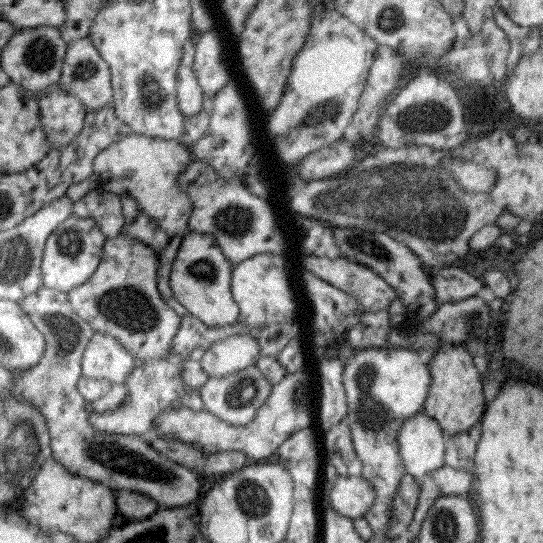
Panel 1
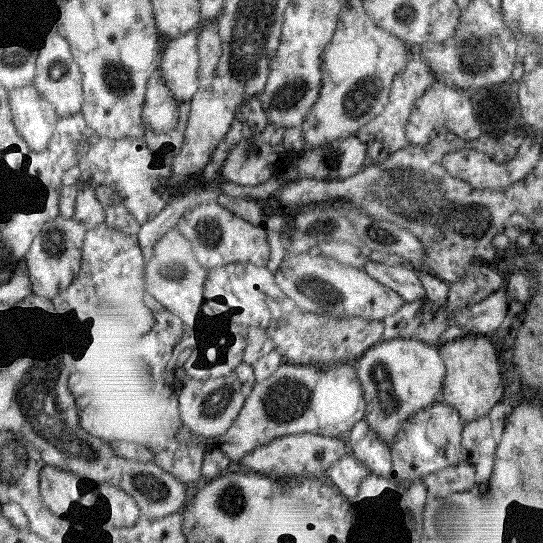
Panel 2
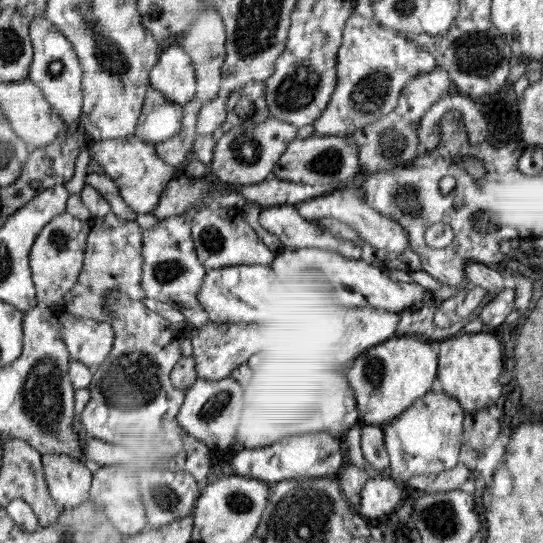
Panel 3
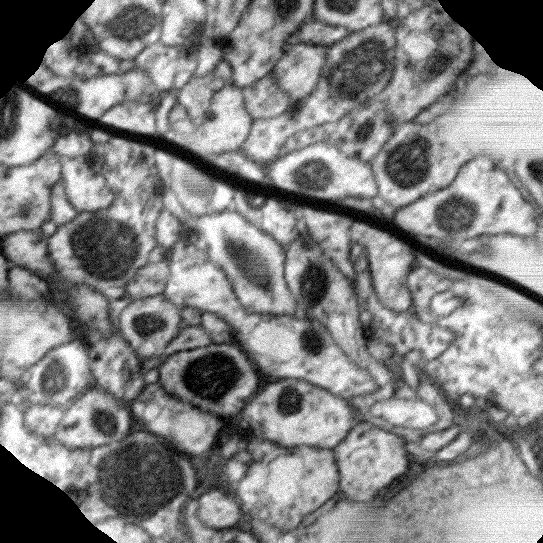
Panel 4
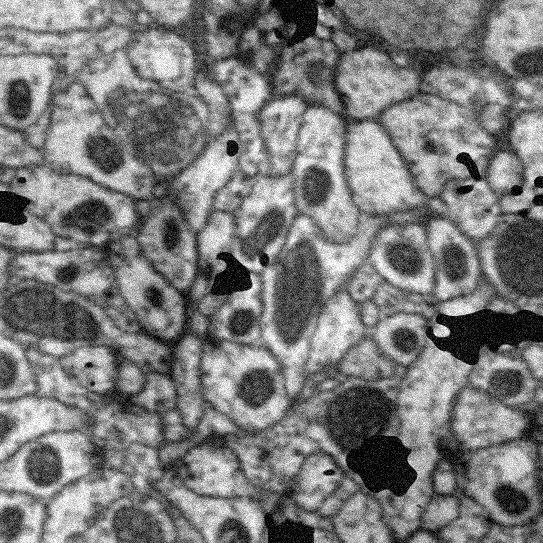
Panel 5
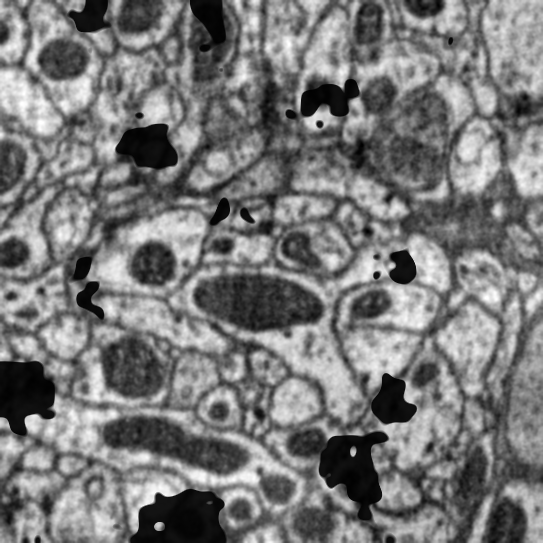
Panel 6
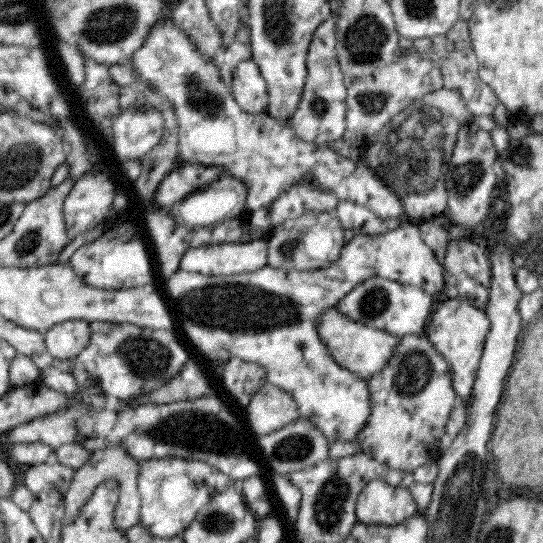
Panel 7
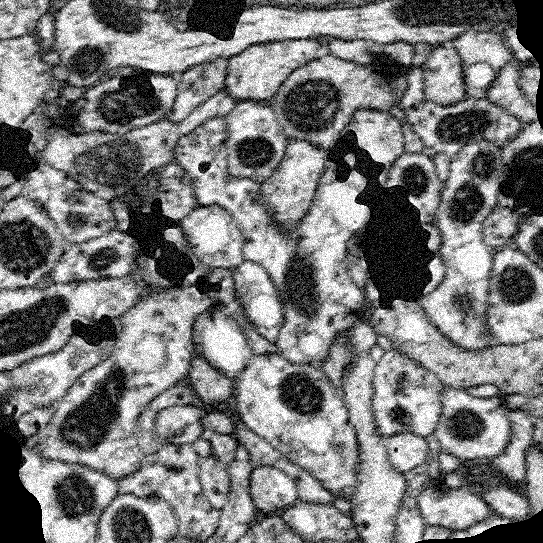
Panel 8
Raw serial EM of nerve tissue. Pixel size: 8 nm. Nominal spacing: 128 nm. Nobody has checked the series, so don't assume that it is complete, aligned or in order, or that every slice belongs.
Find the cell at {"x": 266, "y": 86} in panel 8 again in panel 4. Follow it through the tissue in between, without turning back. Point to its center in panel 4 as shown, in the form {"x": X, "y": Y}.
{"x": 372, "y": 457}

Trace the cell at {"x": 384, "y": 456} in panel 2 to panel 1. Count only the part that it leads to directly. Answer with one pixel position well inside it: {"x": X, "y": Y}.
{"x": 340, "y": 451}

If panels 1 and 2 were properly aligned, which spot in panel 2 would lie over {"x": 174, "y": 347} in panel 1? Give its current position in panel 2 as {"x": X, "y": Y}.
{"x": 156, "y": 350}

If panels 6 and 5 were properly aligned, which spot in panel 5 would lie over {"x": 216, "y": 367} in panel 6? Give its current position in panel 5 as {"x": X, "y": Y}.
{"x": 361, "y": 336}

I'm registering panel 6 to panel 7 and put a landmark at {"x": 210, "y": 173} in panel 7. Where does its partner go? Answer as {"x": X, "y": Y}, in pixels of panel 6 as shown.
{"x": 227, "y": 164}

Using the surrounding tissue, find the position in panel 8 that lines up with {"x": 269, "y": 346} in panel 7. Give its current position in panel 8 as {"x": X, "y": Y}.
{"x": 331, "y": 238}

